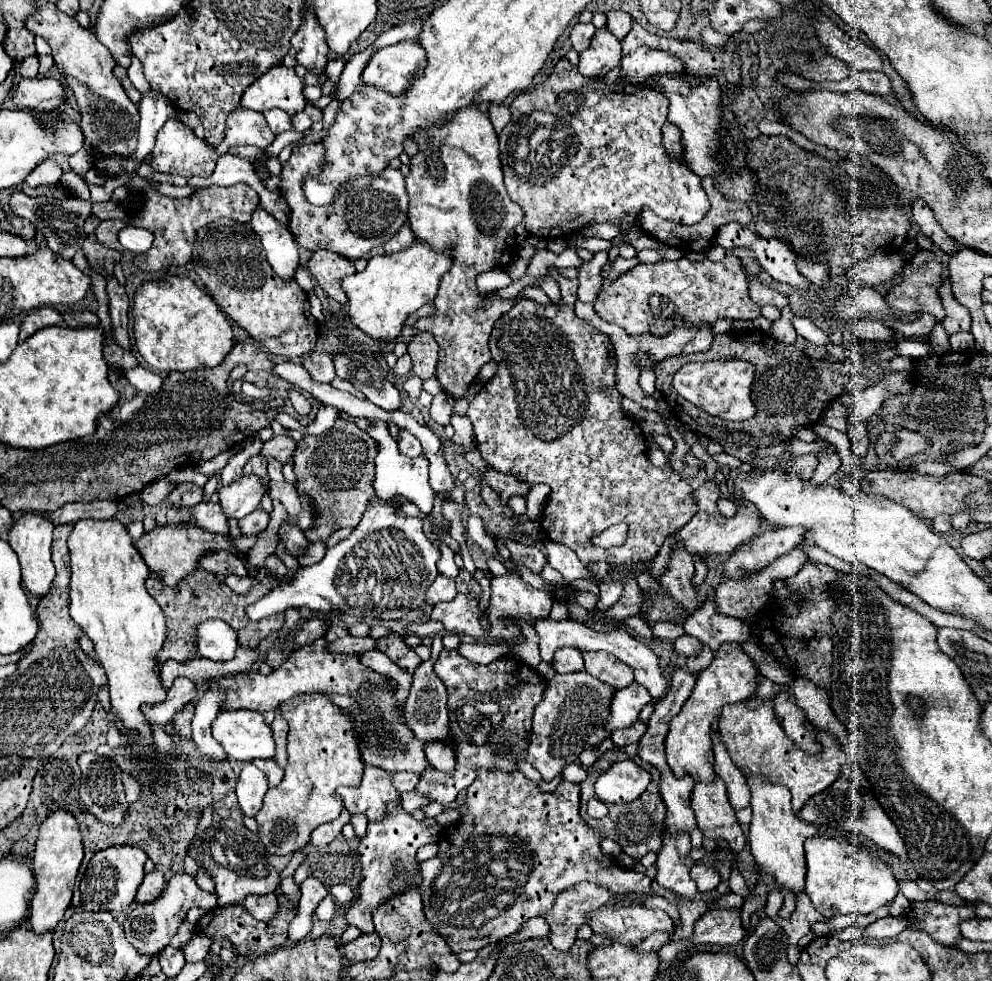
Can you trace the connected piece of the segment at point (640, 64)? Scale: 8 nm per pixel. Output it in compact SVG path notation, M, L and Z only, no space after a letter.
M641 46L636 52L622 56L620 67L621 77L632 82L642 82L654 74L684 72L684 64L678 56L648 46Z

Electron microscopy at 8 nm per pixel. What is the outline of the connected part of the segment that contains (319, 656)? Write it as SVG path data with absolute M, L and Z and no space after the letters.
M326 638L314 640L314 644L308 644L304 648L294 650L288 660L276 668L272 674L264 676L258 672L250 674L238 674L230 678L218 680L218 684L212 684L208 690L224 690L226 692L226 706L224 708L238 708L238 710L256 710L256 712L268 712L276 710L282 702L290 700L296 694L344 694L344 696L358 696L358 688L362 682L380 684L384 678L378 672L372 672L364 664L358 664L358 656L354 654L336 654L326 650Z

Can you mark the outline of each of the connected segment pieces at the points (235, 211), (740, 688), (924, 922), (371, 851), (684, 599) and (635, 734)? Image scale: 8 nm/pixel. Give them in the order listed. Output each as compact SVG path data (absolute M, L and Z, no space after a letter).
M148 178L148 186L144 188L134 188L130 190L130 196L126 200L126 206L122 206L122 210L126 212L124 220L102 220L102 224L96 228L96 238L100 244L126 252L122 250L120 242L118 242L118 232L124 226L142 226L146 230L150 230L154 234L154 244L148 252L144 254L132 254L134 264L144 270L144 272L158 272L160 268L166 266L184 266L186 262L190 262L190 250L194 246L196 240L196 230L200 226L206 226L208 222L214 222L216 218L232 218L236 222L250 222L250 214L256 210L256 206L260 204L258 192L254 188L250 188L248 184L240 182L234 184L230 188L224 186L208 186L202 192L194 192L188 198L170 198L160 194L154 184L156 180Z
M724 642L716 658L710 662L708 668L704 668L698 674L696 686L682 706L682 712L672 718L670 732L666 736L666 758L668 766L676 776L690 774L694 780L714 780L714 754L712 754L712 724L720 718L722 706L730 702L740 702L744 698L750 698L758 688L758 668L754 666L754 660L742 650L742 644L738 642Z
M936 900L912 902L908 914L916 918L910 928L928 932L938 944L944 946L954 946L960 940L960 922L976 916L970 904L946 906Z
M390 802L390 808L386 812L386 818L378 822L368 824L368 832L360 842L358 854L362 862L362 884L360 884L360 896L356 898L354 906L348 912L348 922L358 926L362 932L372 932L372 910L380 906L390 896L408 890L410 886L416 888L420 882L418 876L418 860L414 858L416 850L424 844L436 842L440 836L440 826L422 826L418 820L414 820L408 812L404 812L402 804Z
M678 548L674 556L670 556L670 568L658 576L662 588L666 588L672 598L682 604L686 610L696 606L696 586L692 584L694 574L694 558L684 548Z
M636 720L632 726L622 728L618 732L612 732L612 742L618 748L620 746L626 746L626 744L636 744L642 738L644 732L646 732L646 724L642 720Z

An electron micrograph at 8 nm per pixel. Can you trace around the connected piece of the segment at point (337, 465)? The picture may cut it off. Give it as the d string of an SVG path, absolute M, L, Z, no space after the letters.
M342 418L336 420L336 424L328 430L328 434L320 436L304 436L294 450L292 462L294 462L294 474L296 474L296 490L302 496L308 496L314 506L314 526L310 530L304 530L306 540L312 542L326 542L332 532L350 526L354 528L360 522L362 512L366 510L368 502L374 498L374 458L378 454L378 444L362 432L356 424L350 424Z

